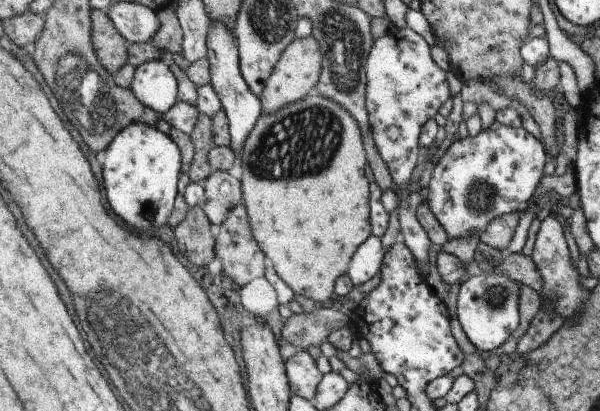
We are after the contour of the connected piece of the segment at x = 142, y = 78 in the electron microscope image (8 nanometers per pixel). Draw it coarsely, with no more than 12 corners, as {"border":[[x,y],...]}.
{"border":[[165,60],[136,68],[131,89],[145,106],[167,114],[179,81]]}

